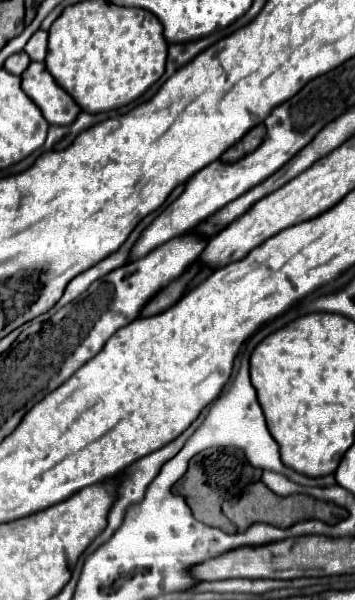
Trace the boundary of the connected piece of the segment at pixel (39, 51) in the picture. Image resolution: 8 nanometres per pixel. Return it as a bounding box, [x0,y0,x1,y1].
[24,30,48,62]

